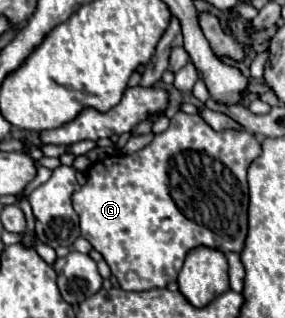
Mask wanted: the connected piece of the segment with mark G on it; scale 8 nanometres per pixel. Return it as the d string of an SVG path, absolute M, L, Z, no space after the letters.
M179 111L173 119L167 131L159 133L153 137L153 141L143 147L141 151L133 153L133 155L109 155L103 161L97 161L91 169L89 169L89 177L87 183L73 195L73 207L81 219L81 235L93 245L93 249L97 249L103 259L107 261L107 265L111 267L111 273L117 277L119 287L125 291L149 291L155 287L167 287L167 283L177 281L177 275L185 263L185 257L191 249L195 247L209 247L209 249L217 249L227 253L241 253L245 247L245 239L247 239L247 209L249 209L249 187L247 187L247 167L253 159L257 159L261 155L261 143L257 141L257 137L245 129L227 129L227 131L215 131L211 129L199 115L187 115L183 111Z

